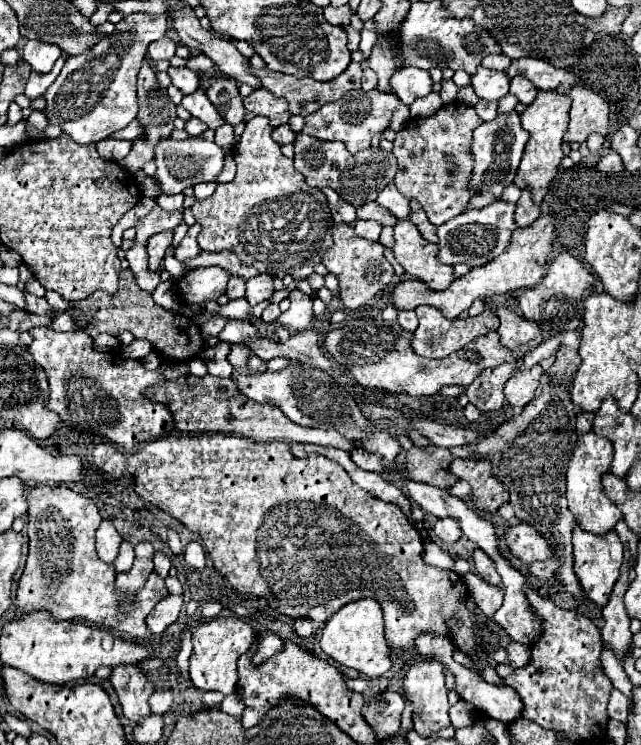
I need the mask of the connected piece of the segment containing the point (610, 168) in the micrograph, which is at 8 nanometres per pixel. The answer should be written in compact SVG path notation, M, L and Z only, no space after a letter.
M608 152L606 156L600 158L600 162L596 164L598 170L602 172L622 172L624 170L624 164L622 164L622 158L618 156L618 152Z

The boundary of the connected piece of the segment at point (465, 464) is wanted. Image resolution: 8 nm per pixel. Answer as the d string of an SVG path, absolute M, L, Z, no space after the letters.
M456 458L452 462L452 472L460 480L466 480L472 486L470 496L472 496L472 504L476 510L484 510L484 512L492 514L508 502L508 494L502 488L502 484L498 484L498 480L494 480L488 460Z

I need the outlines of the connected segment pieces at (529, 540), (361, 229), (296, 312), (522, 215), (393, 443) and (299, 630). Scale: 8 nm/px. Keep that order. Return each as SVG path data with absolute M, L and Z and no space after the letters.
M518 524L506 530L504 534L508 550L522 562L532 564L538 560L548 560L552 558L552 548L546 544L542 536L528 524Z
M356 220L354 224L354 230L358 232L358 236L366 238L366 240L372 240L372 242L378 242L380 240L380 234L382 234L382 226L380 224L374 224L370 220Z
M292 290L288 294L290 300L290 310L284 312L274 326L288 326L288 328L296 331L302 331L312 326L314 322L314 312L312 312L312 298L306 296L300 290Z
M522 190L522 196L516 204L516 212L514 212L514 222L518 228L528 228L534 224L534 220L538 220L540 216L540 208L530 200L530 192Z
M374 436L370 444L362 444L366 452L378 452L380 456L386 456L386 460L394 460L394 452L402 452L402 446L398 440L390 440L390 436Z
M298 618L298 620L294 622L294 632L296 632L296 636L300 636L300 638L308 638L308 636L312 636L314 626L312 626L312 622L310 622L308 618Z

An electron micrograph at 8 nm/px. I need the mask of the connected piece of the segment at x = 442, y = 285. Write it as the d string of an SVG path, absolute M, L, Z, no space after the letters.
M400 220L394 226L394 238L394 256L406 274L422 280L430 290L446 290L452 284L454 268L436 258L438 246L426 242L410 220Z

